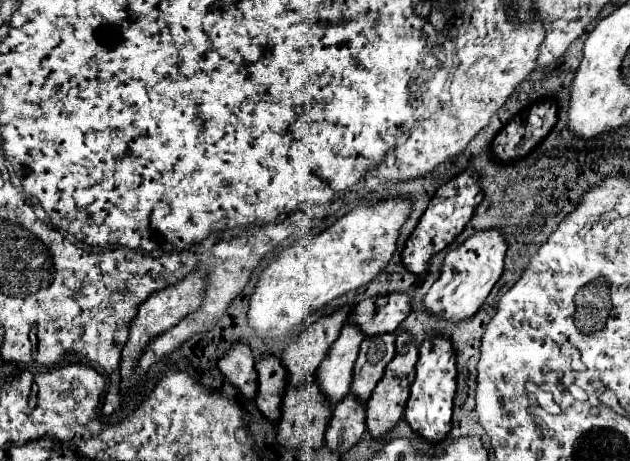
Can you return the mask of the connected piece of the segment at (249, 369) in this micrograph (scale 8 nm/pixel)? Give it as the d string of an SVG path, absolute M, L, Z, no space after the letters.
M235 342L231 348L219 358L219 370L229 378L233 386L241 390L241 394L249 400L257 394L257 372L255 372L255 360L251 354L249 344Z

